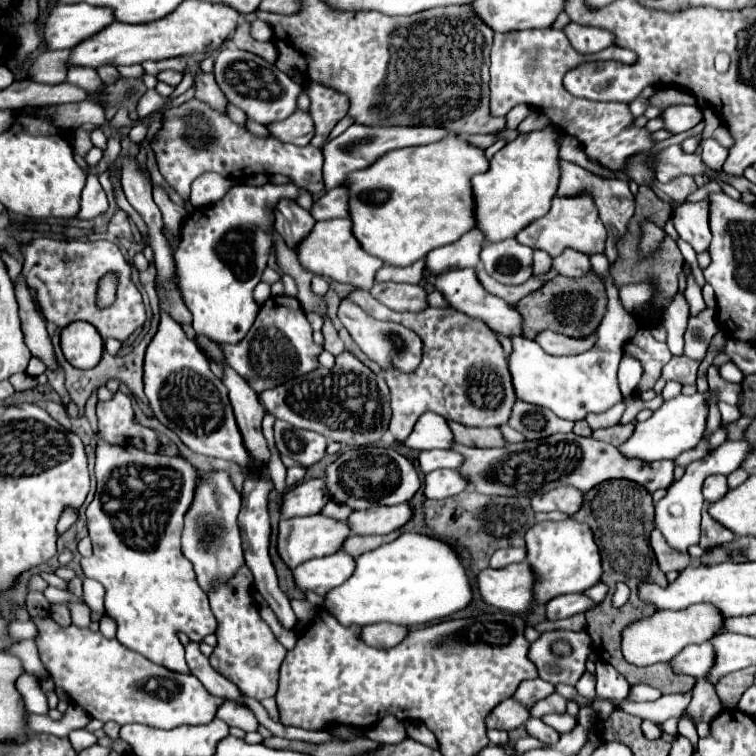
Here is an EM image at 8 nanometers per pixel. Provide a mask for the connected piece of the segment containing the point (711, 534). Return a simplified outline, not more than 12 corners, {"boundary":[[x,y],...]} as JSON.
{"boundary":[[703,509],[701,543],[705,553],[735,539],[735,535]]}

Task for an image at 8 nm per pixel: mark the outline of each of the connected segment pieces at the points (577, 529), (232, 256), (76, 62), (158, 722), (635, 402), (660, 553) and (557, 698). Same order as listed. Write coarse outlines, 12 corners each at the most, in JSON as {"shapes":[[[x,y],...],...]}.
{"shapes":[[[573,519],[525,533],[533,611],[601,577],[593,533]],[[293,183],[235,185],[175,251],[195,333],[229,345],[259,313],[271,209]],[[183,1],[167,17],[113,21],[67,67],[135,65],[217,51],[239,13]],[[33,617],[55,687],[93,719],[173,729],[223,703],[117,639]],[[627,395],[625,415],[621,423],[635,419],[641,409],[659,409],[663,399],[643,401],[641,397]],[[651,531],[651,549],[663,573],[681,571],[689,555],[665,543],[659,531]],[[551,693],[531,707],[531,717],[563,713],[565,697]]]}

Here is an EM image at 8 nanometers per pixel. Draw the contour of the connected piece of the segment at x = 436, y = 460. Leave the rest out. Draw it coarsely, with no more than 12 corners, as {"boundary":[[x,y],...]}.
{"boundary":[[449,449],[419,453],[419,469],[431,473],[441,467],[457,469],[461,455]]}

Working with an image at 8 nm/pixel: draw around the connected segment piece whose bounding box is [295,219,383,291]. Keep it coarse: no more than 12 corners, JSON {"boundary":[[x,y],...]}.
{"boundary":[[349,219],[319,221],[295,247],[321,277],[369,291],[383,265]]}

